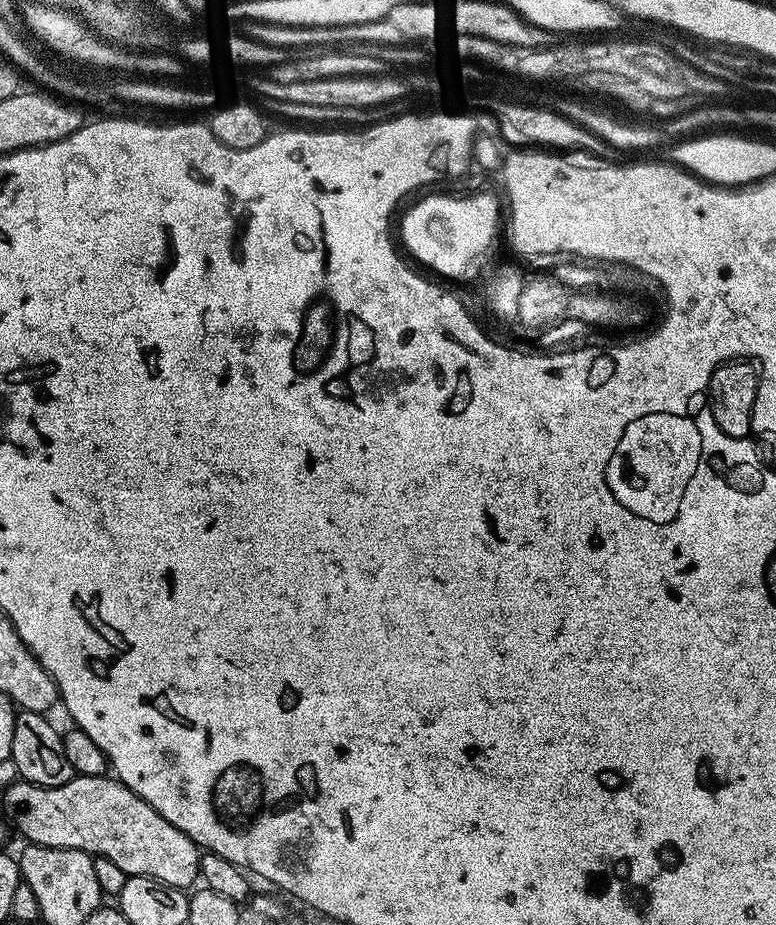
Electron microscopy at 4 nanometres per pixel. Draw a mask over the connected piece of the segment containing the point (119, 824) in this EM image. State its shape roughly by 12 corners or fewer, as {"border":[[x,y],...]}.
{"border":[[111,775],[18,779],[4,812],[28,844],[105,856],[188,890],[202,855]]}

